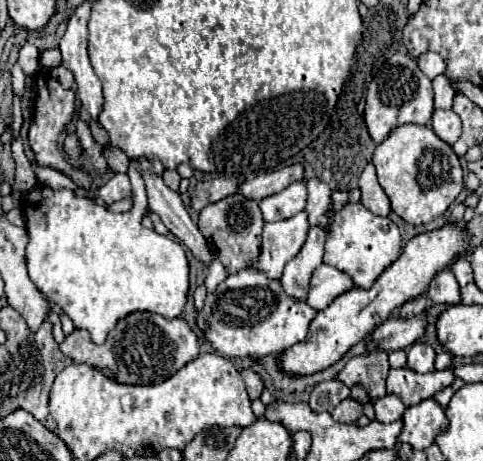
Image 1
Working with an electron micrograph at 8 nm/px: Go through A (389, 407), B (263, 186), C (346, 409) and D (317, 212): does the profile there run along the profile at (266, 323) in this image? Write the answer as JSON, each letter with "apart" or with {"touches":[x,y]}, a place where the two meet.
{"A":"apart","B":"apart","C":"apart","D":"apart"}

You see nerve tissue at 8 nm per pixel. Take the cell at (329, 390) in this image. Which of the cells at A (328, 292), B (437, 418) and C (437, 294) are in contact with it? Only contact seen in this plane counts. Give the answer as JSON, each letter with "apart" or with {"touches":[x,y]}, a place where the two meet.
{"A":"apart","B":"apart","C":"apart"}

